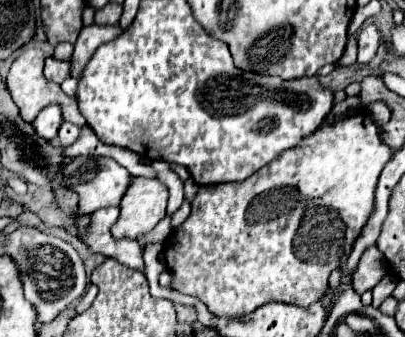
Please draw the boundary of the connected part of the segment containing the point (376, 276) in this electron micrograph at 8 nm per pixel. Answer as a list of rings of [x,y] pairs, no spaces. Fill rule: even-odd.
[[[371,246],[361,256],[361,262],[353,274],[353,288],[363,294],[367,290],[373,290],[373,286],[387,274],[385,256],[377,250],[377,246]]]

